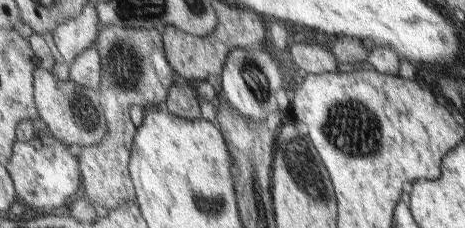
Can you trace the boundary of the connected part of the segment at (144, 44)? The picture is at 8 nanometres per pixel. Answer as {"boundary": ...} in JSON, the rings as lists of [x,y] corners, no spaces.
{"boundary":[[[104,25],[95,46],[99,46],[103,62],[104,74],[99,93],[110,131],[100,144],[81,149],[82,195],[109,211],[137,199],[130,163],[139,127],[131,121],[131,107],[161,107],[161,103],[167,103],[170,89],[179,78],[166,57],[162,30]]]}

